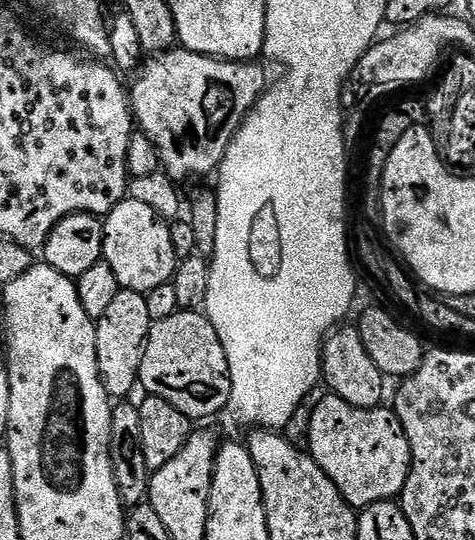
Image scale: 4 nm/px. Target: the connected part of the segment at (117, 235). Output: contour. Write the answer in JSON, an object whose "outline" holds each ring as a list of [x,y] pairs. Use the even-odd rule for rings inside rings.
{"outline":[[[125,197],[103,219],[103,223],[102,260],[110,264],[121,290],[133,290],[146,296],[154,288],[172,281],[178,259],[174,252],[174,242],[170,240],[170,225],[158,216],[158,212],[154,212],[154,208]]]}

